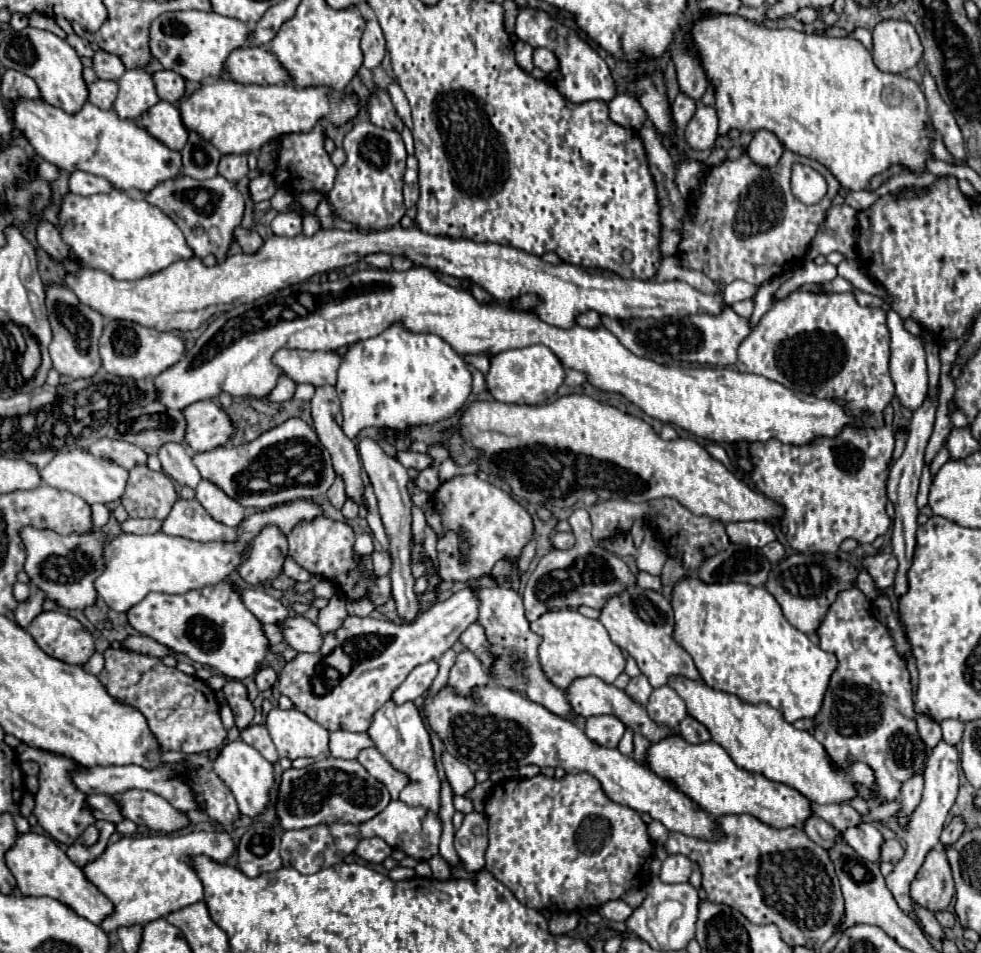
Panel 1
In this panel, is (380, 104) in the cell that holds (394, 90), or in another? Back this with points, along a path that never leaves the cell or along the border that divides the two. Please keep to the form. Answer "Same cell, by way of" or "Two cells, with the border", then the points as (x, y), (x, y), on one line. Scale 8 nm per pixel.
Two cells, with the border (387, 92), (390, 95), (390, 99), (394, 107), (396, 108), (397, 114), (399, 115), (400, 119), (404, 122), (404, 125), (406, 127)

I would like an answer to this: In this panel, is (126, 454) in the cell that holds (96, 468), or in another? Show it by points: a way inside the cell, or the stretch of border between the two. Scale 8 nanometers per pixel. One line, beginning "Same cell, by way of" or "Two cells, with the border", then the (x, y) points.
Two cells, with the border (84, 448), (87, 453), (91, 453), (95, 457), (100, 457), (105, 459), (105, 461), (110, 461), (115, 465), (120, 465), (130, 470)

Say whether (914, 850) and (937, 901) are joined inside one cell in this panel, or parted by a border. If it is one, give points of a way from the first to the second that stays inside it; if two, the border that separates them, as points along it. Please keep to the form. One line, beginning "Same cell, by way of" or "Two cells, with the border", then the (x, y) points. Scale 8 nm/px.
Two cells, with the border (914, 904), (910, 896), (911, 883), (915, 880), (927, 855), (933, 849), (940, 848)

